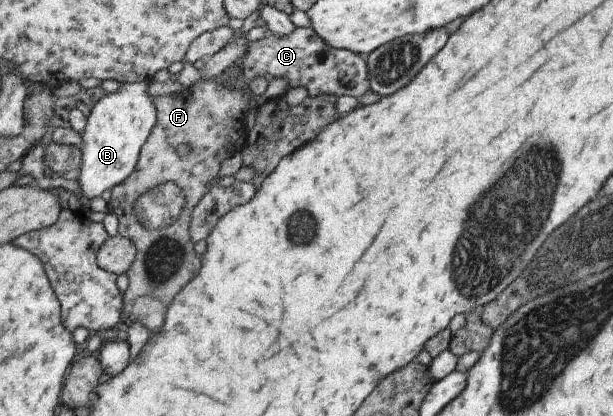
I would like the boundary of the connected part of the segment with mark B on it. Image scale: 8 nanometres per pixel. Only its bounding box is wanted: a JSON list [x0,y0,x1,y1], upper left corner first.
[77,83,156,203]

